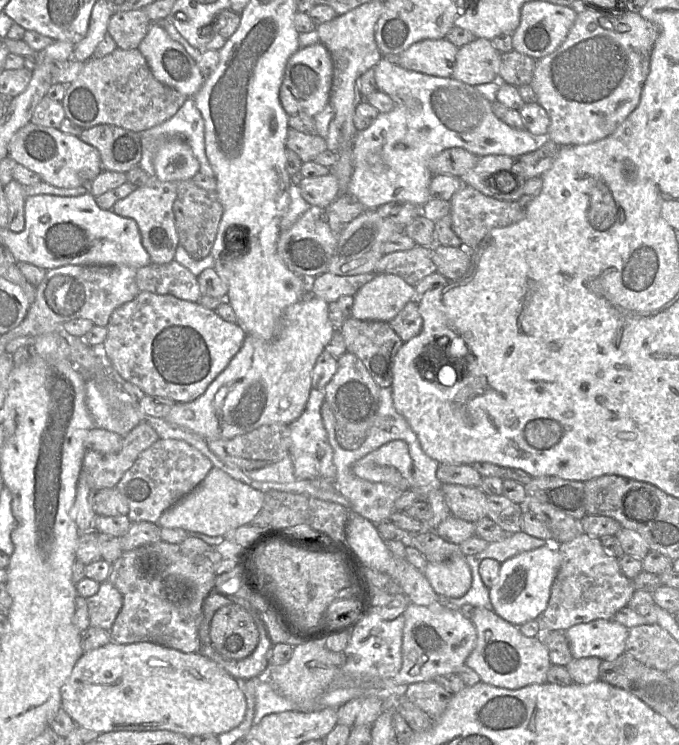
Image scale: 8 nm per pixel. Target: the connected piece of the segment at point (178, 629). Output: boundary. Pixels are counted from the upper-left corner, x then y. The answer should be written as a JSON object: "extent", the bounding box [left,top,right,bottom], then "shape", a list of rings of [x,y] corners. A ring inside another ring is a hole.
{"extent":[108,537,221,653],"shape":[[[194,537],[182,543],[171,544],[159,540],[133,550],[125,551],[111,564],[108,581],[122,595],[122,607],[110,630],[111,641],[117,644],[151,642],[184,653],[199,652],[198,629],[202,620],[202,606],[214,586],[216,568],[221,555],[215,547]]]}

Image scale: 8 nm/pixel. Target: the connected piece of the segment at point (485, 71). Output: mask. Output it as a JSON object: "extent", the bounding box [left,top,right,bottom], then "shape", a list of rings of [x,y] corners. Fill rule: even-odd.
{"extent":[451,37,500,86],"shape":[[[476,37],[458,48],[451,77],[472,86],[498,80],[500,56],[489,39]]]}

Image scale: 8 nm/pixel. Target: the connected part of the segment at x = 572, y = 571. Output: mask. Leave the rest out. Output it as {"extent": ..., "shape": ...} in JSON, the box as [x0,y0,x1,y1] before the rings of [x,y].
{"extent":[540,532,635,633],"shape":[[[585,532],[568,542],[556,544],[561,555],[561,565],[551,587],[551,594],[547,608],[540,616],[541,633],[543,631],[566,631],[579,623],[587,623],[596,619],[612,619],[614,614],[623,607],[627,607],[635,588],[632,580],[621,571],[618,558],[607,552],[600,538]]]}

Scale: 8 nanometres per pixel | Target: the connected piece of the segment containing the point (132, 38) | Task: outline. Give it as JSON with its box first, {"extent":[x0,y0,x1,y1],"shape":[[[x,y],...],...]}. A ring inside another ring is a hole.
{"extent":[107,9,151,49],"shape":[[[143,9],[116,12],[109,20],[107,32],[118,48],[136,49],[146,36],[151,23]]]}

